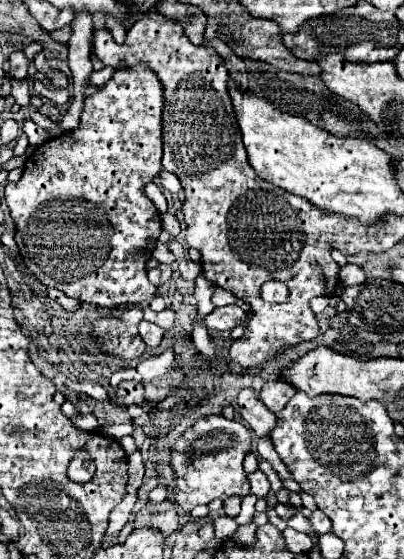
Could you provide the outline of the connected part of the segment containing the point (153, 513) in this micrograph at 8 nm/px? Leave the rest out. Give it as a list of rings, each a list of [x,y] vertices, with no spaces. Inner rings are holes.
[[[172,499],[160,503],[146,503],[134,517],[134,527],[158,527],[162,533],[178,529],[178,505]]]

